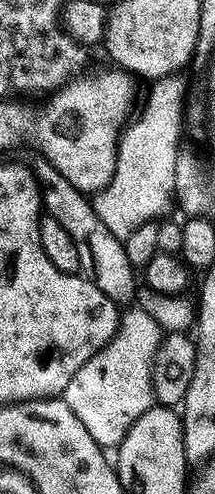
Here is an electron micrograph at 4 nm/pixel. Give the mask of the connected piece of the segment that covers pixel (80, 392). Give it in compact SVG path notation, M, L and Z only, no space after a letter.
M128 308L120 316L119 326L110 340L102 349L96 349L77 375L69 379L61 394L62 401L77 415L99 447L120 445L127 428L153 405L151 364L159 349L161 328L146 308L135 308Z

